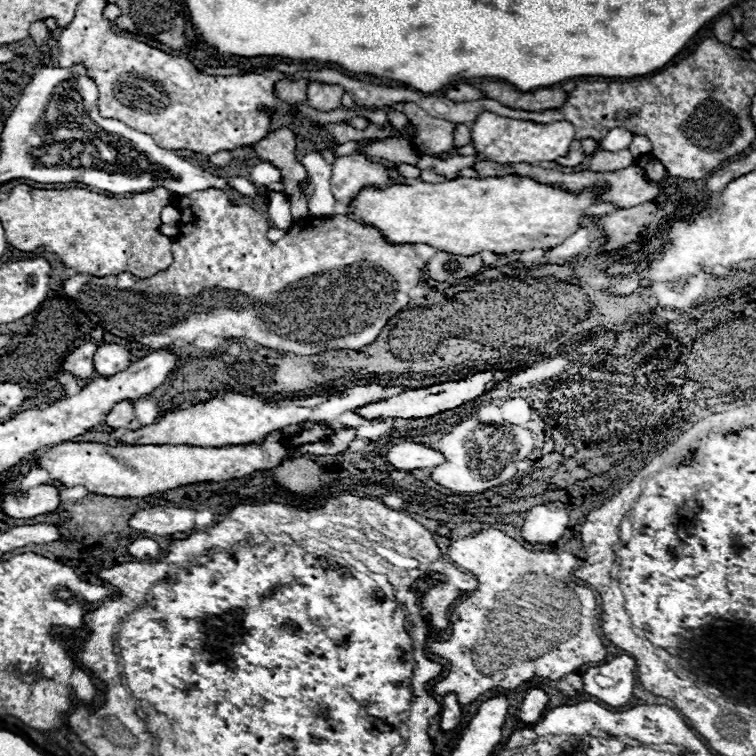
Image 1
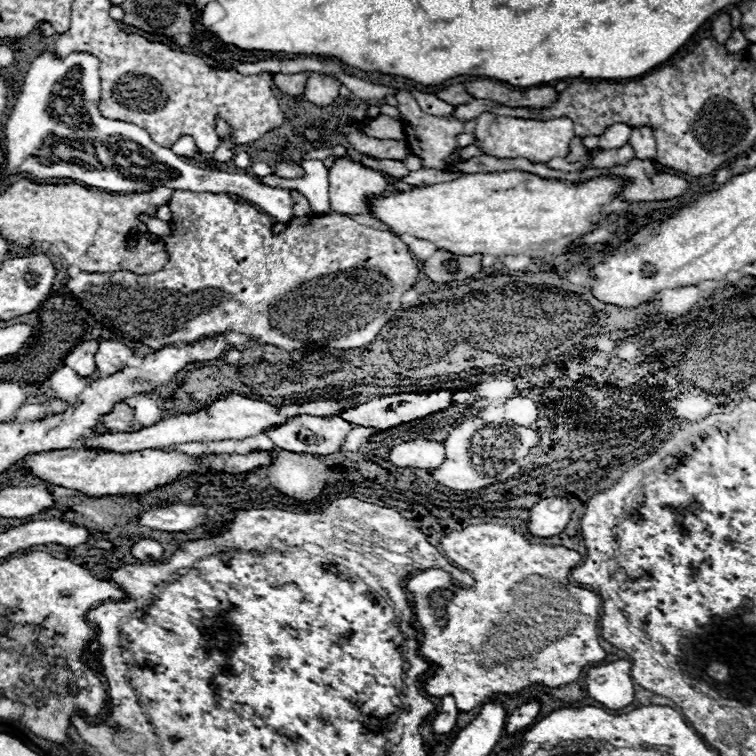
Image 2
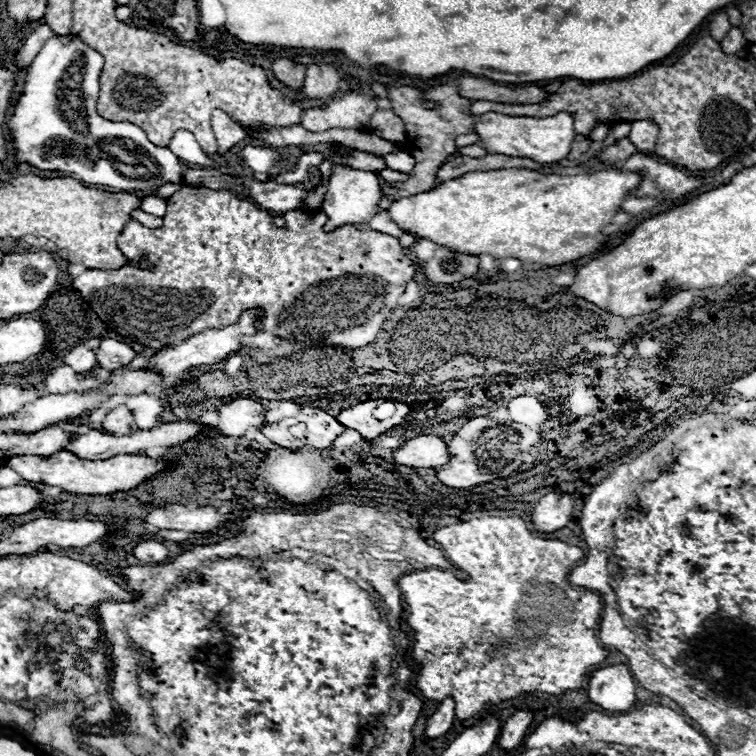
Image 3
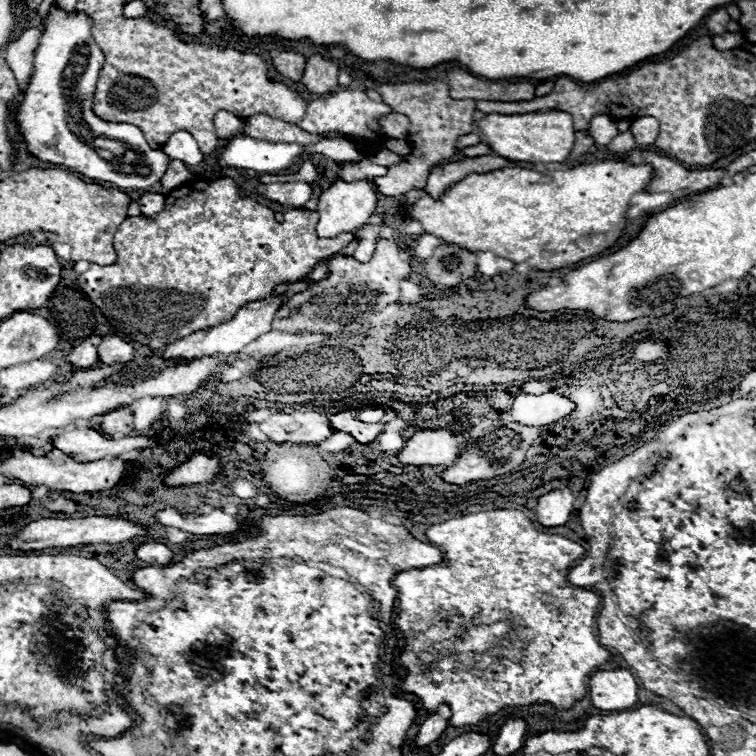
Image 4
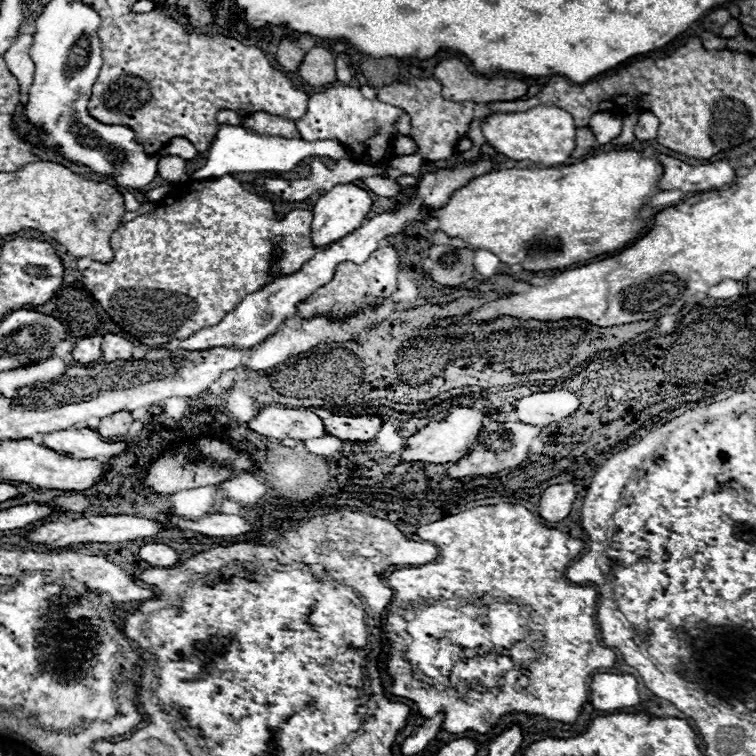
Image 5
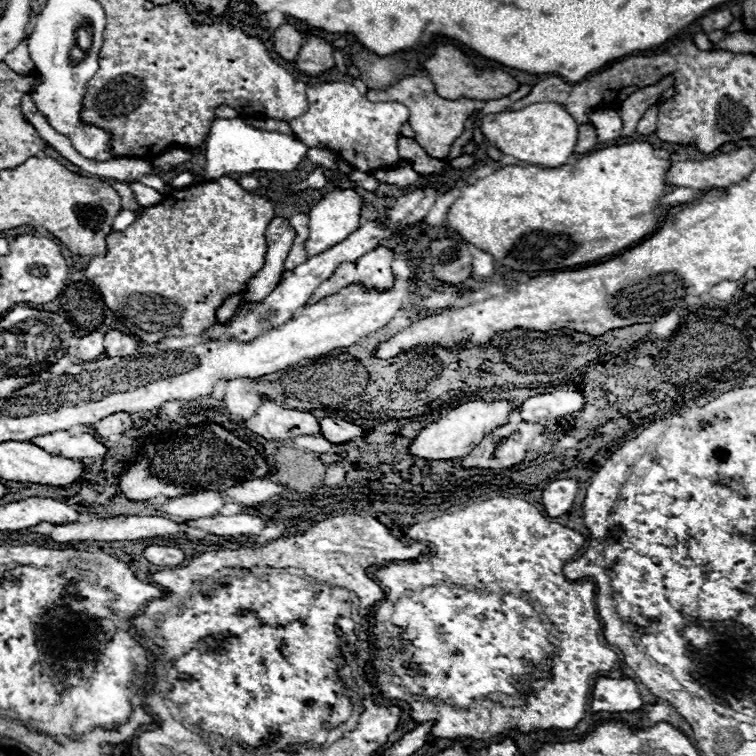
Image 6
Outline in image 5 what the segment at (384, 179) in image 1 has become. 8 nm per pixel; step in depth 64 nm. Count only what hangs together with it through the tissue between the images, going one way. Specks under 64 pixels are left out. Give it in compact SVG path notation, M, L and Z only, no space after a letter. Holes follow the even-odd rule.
M338 184L330 192L318 198L318 202L312 208L314 220L312 220L312 244L314 246L328 246L332 242L338 242L352 230L356 230L364 220L366 214L372 208L372 200L366 190L354 186L354 184Z

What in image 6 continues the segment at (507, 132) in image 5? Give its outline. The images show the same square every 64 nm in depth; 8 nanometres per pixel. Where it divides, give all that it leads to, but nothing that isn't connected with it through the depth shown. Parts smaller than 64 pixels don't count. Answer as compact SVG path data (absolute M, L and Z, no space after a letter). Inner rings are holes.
M532 104L524 110L484 116L482 132L486 140L496 142L494 146L508 156L514 156L528 164L536 164L540 168L558 168L566 164L568 156L576 146L578 124L560 104Z

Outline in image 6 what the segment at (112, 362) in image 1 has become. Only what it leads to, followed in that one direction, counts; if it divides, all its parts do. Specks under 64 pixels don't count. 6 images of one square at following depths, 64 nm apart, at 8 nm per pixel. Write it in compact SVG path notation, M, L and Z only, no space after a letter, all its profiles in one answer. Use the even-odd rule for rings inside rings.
M112 330L104 336L104 346L106 346L106 356L108 358L114 358L114 356L124 356L124 354L134 354L136 348L138 348L138 342L128 336L128 334L122 334L120 330Z

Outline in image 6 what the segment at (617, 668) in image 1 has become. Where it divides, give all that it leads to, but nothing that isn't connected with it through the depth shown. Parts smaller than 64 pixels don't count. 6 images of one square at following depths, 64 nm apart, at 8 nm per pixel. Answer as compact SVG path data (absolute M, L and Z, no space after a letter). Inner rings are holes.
M600 678L592 688L590 704L594 712L634 712L642 708L642 698L638 694L636 682L630 678Z

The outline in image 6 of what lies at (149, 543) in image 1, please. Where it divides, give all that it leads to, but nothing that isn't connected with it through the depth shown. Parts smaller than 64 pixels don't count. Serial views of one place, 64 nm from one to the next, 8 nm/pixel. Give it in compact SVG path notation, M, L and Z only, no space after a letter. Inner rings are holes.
M148 546L144 556L158 566L180 566L186 560L186 554L176 546Z

